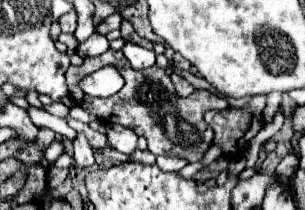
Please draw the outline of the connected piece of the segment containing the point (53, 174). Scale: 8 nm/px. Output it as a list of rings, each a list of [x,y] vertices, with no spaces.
[[[53,167],[48,172],[48,185],[50,189],[56,189],[68,177],[69,169]]]

